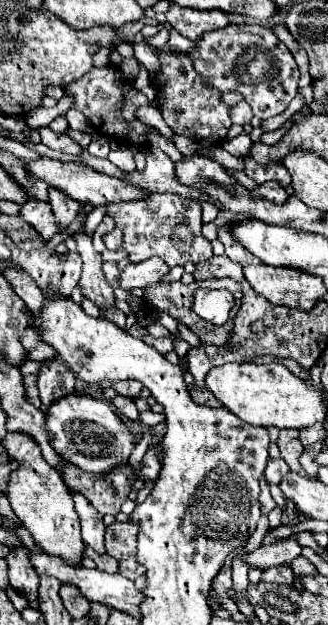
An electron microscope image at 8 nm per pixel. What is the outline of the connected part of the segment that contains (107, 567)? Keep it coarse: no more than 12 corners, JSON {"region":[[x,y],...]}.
{"region":[[92,549],[84,555],[94,559],[96,567],[106,573],[118,573],[118,559],[98,555]]}

